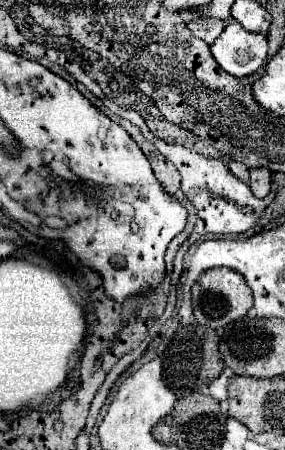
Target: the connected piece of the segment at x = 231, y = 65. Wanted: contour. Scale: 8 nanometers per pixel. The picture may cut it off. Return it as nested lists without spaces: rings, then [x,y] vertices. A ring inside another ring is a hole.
[[[230,22],[210,46],[220,68],[236,78],[254,74],[268,58],[264,34],[246,32],[238,22]]]

